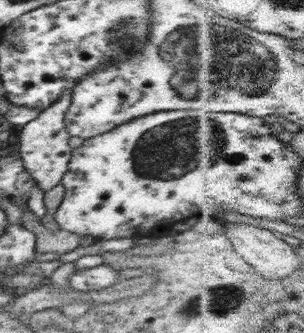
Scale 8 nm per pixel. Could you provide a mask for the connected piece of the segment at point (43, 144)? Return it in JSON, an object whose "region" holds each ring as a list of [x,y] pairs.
{"region":[[[73,90],[64,91],[53,105],[42,110],[35,119],[26,123],[21,129],[21,135],[19,135],[20,158],[25,169],[43,192],[59,185],[69,167],[68,163],[72,156],[72,149],[69,145],[71,134],[67,132],[64,121],[65,112],[71,105],[72,95]]]}

